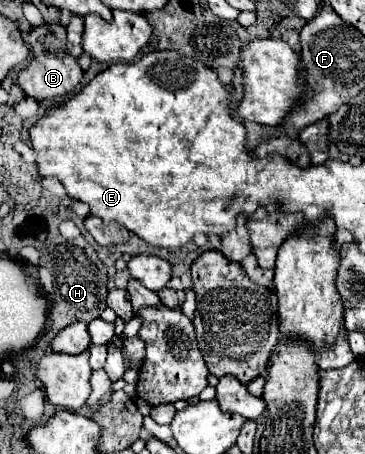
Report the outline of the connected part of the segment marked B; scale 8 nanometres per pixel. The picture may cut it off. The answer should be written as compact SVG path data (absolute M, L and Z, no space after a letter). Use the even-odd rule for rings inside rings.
M45 22L43 26L29 30L27 42L31 50L29 62L17 76L17 82L23 88L23 92L35 100L55 100L55 102L65 100L69 94L73 94L83 78L83 70L79 68L77 60L67 52L65 28L59 22L53 24Z

